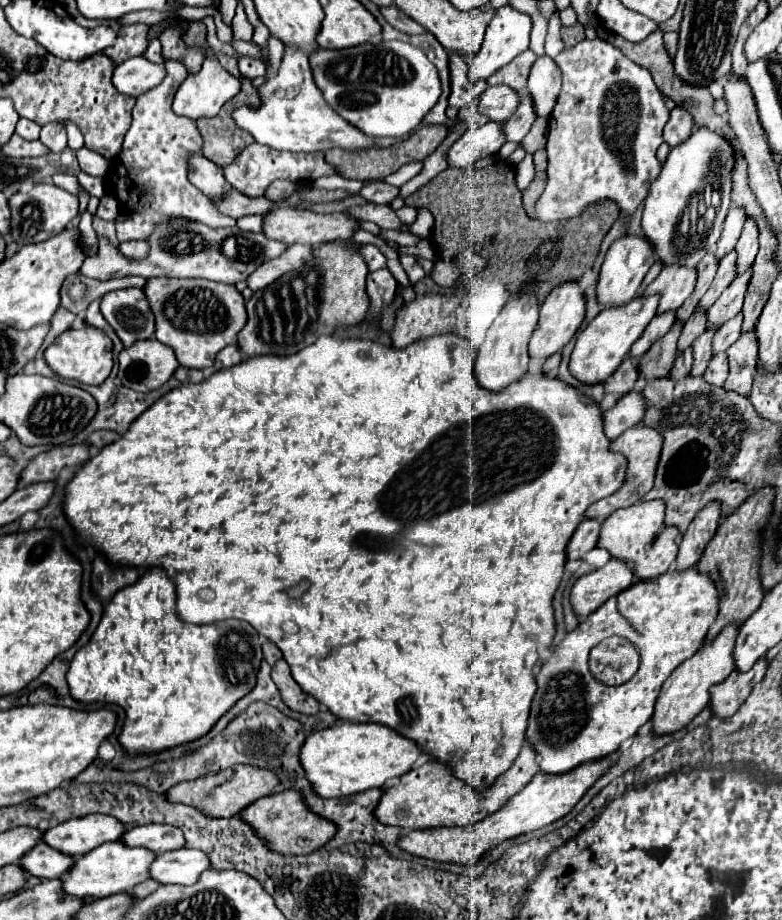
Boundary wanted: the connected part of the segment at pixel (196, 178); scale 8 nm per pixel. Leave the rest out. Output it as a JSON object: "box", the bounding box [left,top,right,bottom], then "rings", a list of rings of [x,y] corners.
{"box":[189,152,227,198],"rings":[[[199,152],[189,156],[189,180],[209,198],[223,196],[223,192],[227,188],[227,182],[223,178],[223,170],[217,168],[217,164],[207,160]]]}

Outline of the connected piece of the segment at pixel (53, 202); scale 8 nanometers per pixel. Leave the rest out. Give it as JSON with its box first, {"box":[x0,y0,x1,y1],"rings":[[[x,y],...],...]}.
{"box":[9,184,79,246],"rings":[[[37,184],[31,192],[17,192],[15,196],[11,196],[9,208],[11,208],[11,240],[15,240],[19,246],[25,246],[33,242],[45,242],[63,232],[65,226],[77,216],[79,200],[53,184]]]}

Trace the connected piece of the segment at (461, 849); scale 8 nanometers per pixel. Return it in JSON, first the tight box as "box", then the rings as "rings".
{"box":[399,756,613,864],"rings":[[[605,756],[593,762],[585,762],[583,766],[577,766],[569,772],[563,774],[547,774],[547,772],[537,772],[533,780],[517,792],[503,808],[497,812],[489,814],[477,824],[471,826],[451,826],[451,828],[429,828],[429,830],[417,830],[417,832],[407,832],[401,840],[399,846],[413,854],[413,856],[423,856],[423,858],[433,858],[437,862],[457,862],[457,864],[473,864],[477,862],[487,850],[497,846],[499,842],[507,838],[515,838],[519,834],[537,830],[541,826],[547,826],[565,814],[573,810],[573,806],[583,798],[583,794],[613,766],[613,758]]]}

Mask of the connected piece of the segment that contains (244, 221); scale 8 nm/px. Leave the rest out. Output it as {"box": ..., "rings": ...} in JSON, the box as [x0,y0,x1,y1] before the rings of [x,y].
{"box":[237,214,261,232],"rings":[[[257,214],[243,216],[237,220],[237,226],[247,232],[261,232],[261,216],[257,216]]]}

